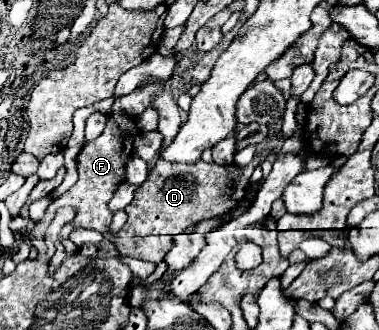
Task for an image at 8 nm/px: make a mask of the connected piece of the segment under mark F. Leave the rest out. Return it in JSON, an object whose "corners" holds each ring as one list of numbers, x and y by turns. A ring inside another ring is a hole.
{"corners":[[156,81,156,83,150,83,146,89,138,89,138,91,132,91,130,95,118,97,114,101,112,115,108,117,108,125,102,131,102,135,82,147,82,151,78,155,78,181,76,181,76,185,72,185,62,197,58,197,50,205,50,211,58,211,64,205,76,207,78,215,70,223,70,231,74,227,84,227,84,229,94,229,94,231,106,233,110,229,112,211,108,209,108,201,112,199,118,183,124,181,126,159,132,155,132,143,134,143,134,137,138,135,136,117,146,107,150,107,152,95,156,89,160,89,160,85,162,85,162,81]]}

